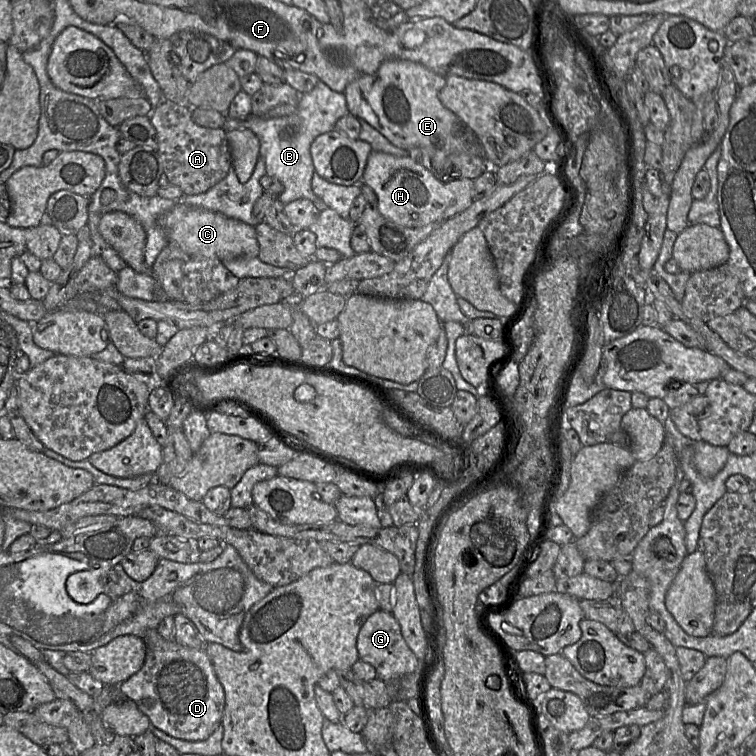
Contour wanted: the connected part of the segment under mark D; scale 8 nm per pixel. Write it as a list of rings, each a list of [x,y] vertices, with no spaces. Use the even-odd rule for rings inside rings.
[[[157,629],[146,631],[141,637],[146,645],[144,664],[138,672],[119,684],[120,694],[137,704],[150,719],[152,727],[182,740],[208,739],[221,723],[225,693],[206,651],[166,640]],[[144,698],[151,700],[150,707],[141,704]]]

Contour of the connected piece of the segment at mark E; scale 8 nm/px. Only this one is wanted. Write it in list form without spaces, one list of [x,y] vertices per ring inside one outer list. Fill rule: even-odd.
[[[401,59],[385,60],[379,69],[370,75],[360,75],[350,82],[345,91],[348,112],[364,120],[384,135],[394,146],[405,150],[419,148],[422,155],[428,155],[434,167],[435,155],[467,153],[488,161],[486,152],[477,136],[439,99],[440,91],[446,85],[446,77],[441,76],[420,63]]]

